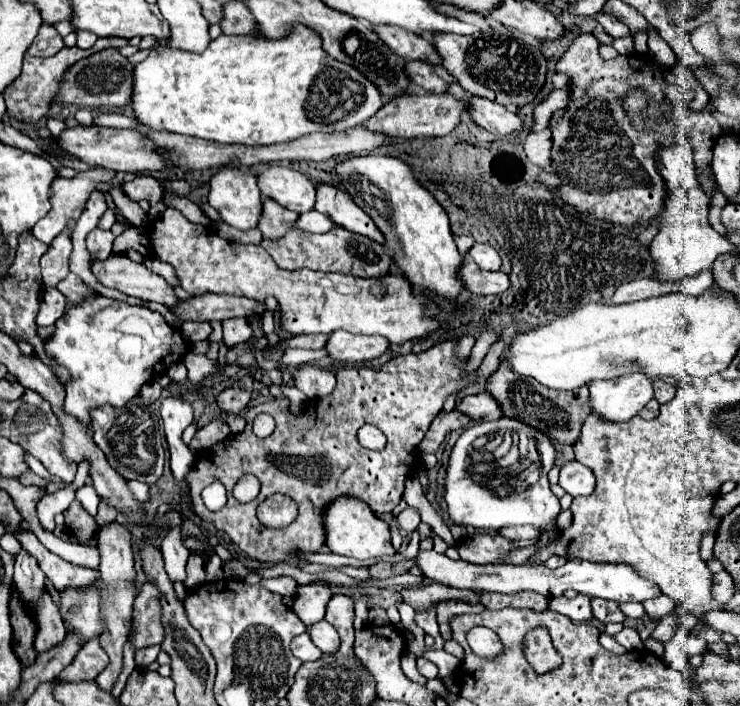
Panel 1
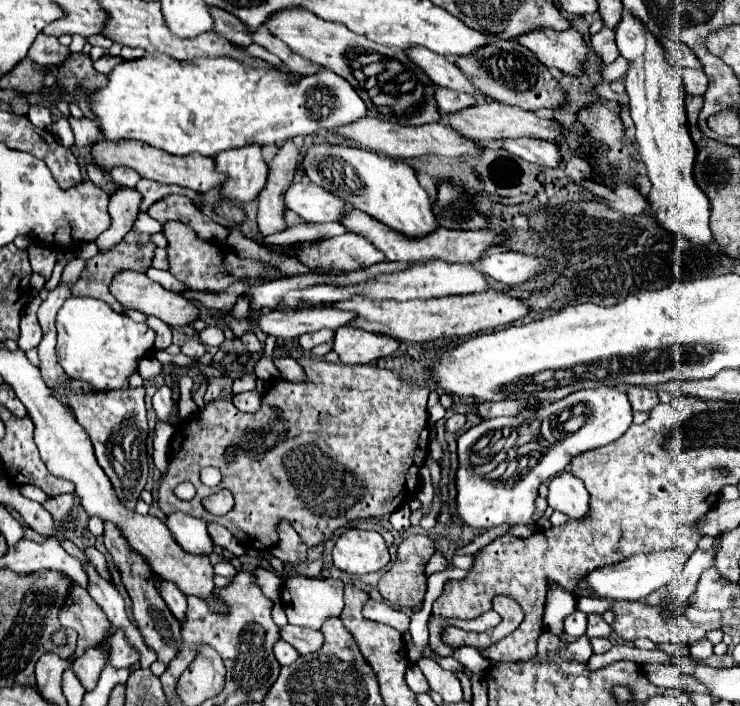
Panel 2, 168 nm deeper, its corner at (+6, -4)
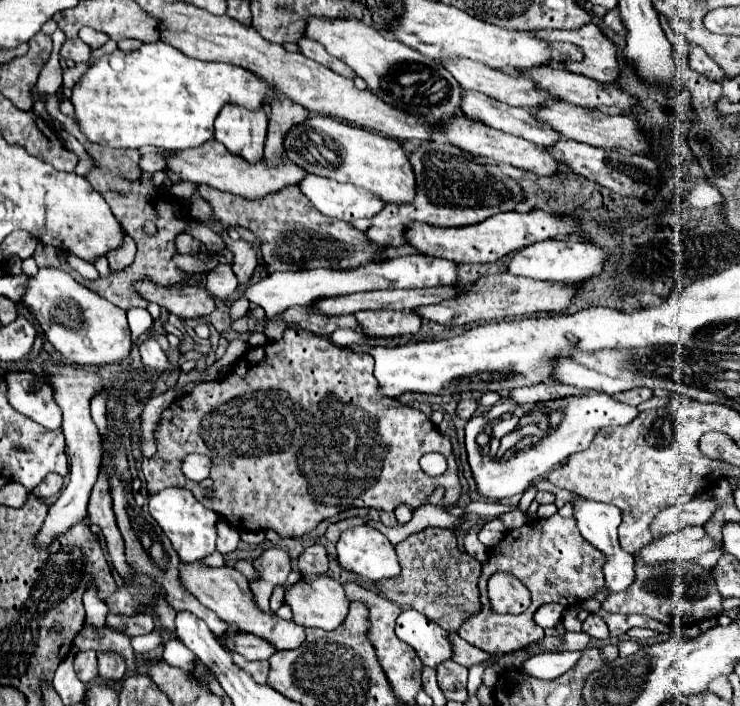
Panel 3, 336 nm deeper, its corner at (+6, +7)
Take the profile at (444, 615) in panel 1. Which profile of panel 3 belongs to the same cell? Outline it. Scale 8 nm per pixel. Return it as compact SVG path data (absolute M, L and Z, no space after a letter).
M450 633L450 637L452 637L452 645L456 649L456 657L454 657L456 663L460 663L464 667L472 667L472 665L486 663L492 659L492 655L488 655L486 651L474 647L474 645L468 645L464 639L460 639L460 635Z

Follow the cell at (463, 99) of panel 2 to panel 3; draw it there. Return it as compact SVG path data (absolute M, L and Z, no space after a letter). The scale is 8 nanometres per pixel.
M466 91L462 111L468 117L480 119L494 129L518 135L536 145L554 147L562 139L554 127L538 121L538 117L534 117L528 109L516 109L500 101L492 101L492 97L486 97L484 93Z

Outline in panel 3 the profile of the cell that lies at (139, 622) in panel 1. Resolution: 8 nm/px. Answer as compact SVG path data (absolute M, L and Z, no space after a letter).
M112 653L98 655L98 675L108 683L120 683L126 677L126 665L120 657L112 657Z

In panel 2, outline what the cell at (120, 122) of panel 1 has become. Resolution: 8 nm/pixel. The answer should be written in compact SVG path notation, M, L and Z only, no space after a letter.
M70 118L70 126L72 126L72 132L74 132L74 154L86 154L84 148L88 148L90 144L94 144L96 140L102 138L102 132L98 128L98 124L90 118L82 118L82 120L76 120L76 118Z

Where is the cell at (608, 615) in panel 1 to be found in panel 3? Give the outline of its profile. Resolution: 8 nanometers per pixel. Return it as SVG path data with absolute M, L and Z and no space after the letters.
M588 615L582 623L582 631L592 639L608 639L608 627L598 615Z

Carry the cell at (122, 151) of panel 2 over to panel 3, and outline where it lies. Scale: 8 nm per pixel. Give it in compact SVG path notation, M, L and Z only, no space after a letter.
M216 139L206 141L200 149L178 151L174 157L166 157L166 161L168 161L168 169L178 173L184 181L192 181L192 183L198 183L198 185L206 183L206 185L210 185L214 189L244 197L248 201L258 201L258 199L264 199L266 195L282 191L288 185L298 185L306 175L304 169L300 169L298 165L288 161L286 157L278 165L268 165L264 157L260 161L256 161L256 163L248 163L240 155L230 153Z

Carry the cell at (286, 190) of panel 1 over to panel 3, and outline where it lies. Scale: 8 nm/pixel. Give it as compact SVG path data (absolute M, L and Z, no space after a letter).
M306 175L298 187L316 205L316 209L320 209L320 213L342 221L354 221L362 217L372 219L386 205L368 189L356 187L352 183L338 183L318 175Z

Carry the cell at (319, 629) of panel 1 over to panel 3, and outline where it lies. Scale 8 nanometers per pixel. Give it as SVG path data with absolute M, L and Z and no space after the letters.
M200 561L192 565L180 565L180 577L184 579L186 589L208 609L212 609L222 621L228 621L242 633L256 635L264 641L268 641L276 651L286 651L286 649L296 649L304 641L304 627L296 625L294 621L284 621L276 617L274 613L264 613L256 605L252 597L252 589L248 585L248 579L238 573L234 567L204 567Z

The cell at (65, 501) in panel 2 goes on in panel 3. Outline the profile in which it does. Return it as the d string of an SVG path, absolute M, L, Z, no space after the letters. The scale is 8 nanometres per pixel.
M52 473L52 475L48 475L48 477L46 477L46 479L32 491L32 493L34 493L36 497L40 497L40 499L50 499L52 495L60 493L62 485L64 485L64 477Z

